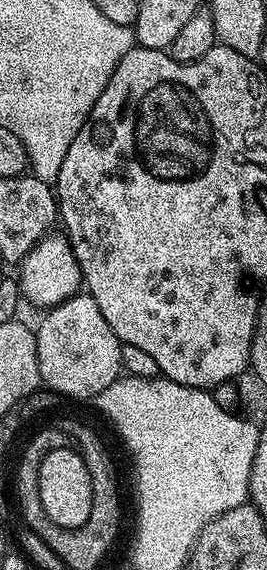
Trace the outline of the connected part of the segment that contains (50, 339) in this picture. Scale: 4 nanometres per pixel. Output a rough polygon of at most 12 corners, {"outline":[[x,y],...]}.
{"outline":[[88,293],[36,326],[42,384],[93,399],[124,346]]}

